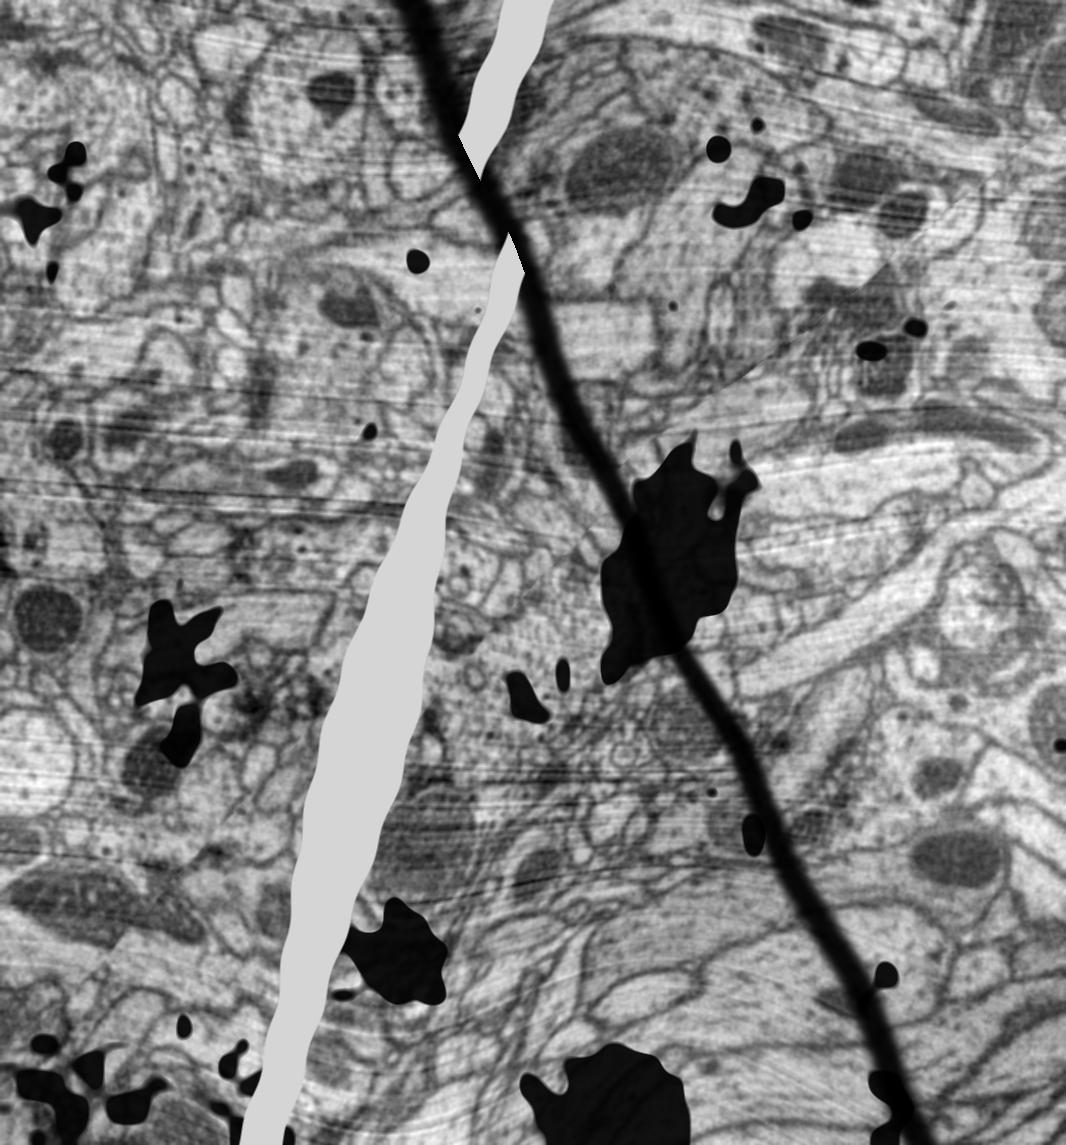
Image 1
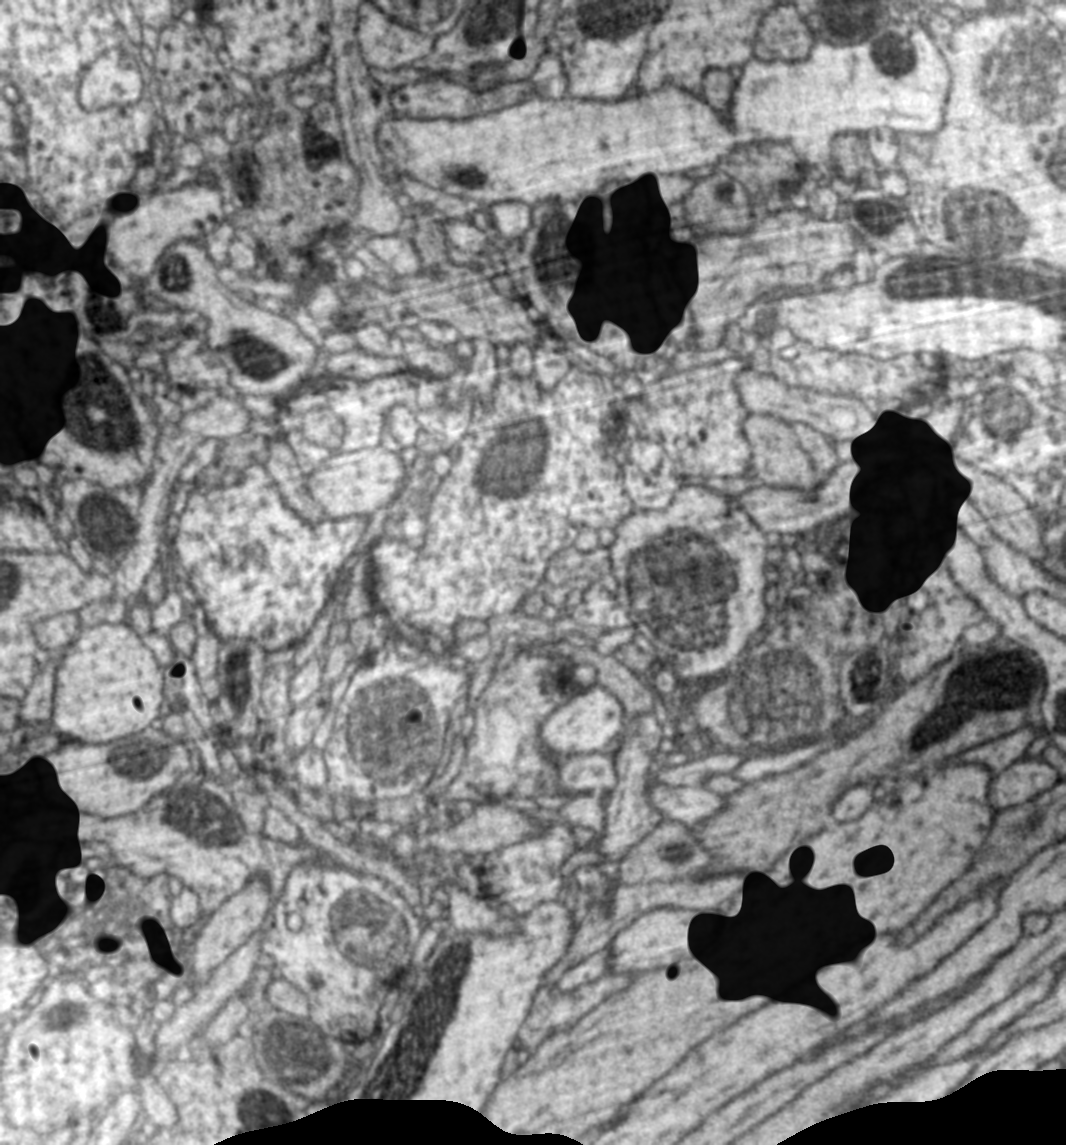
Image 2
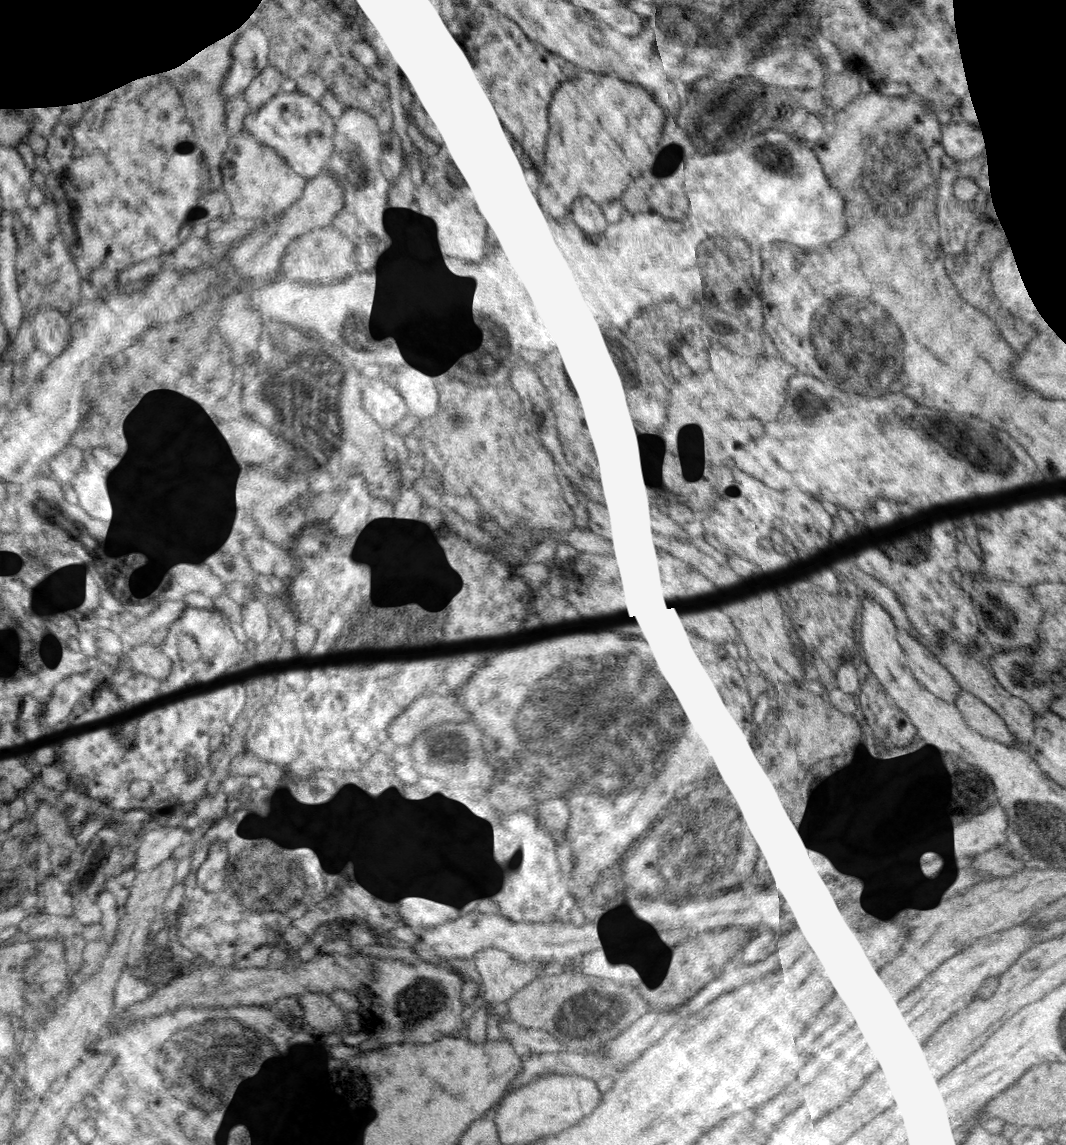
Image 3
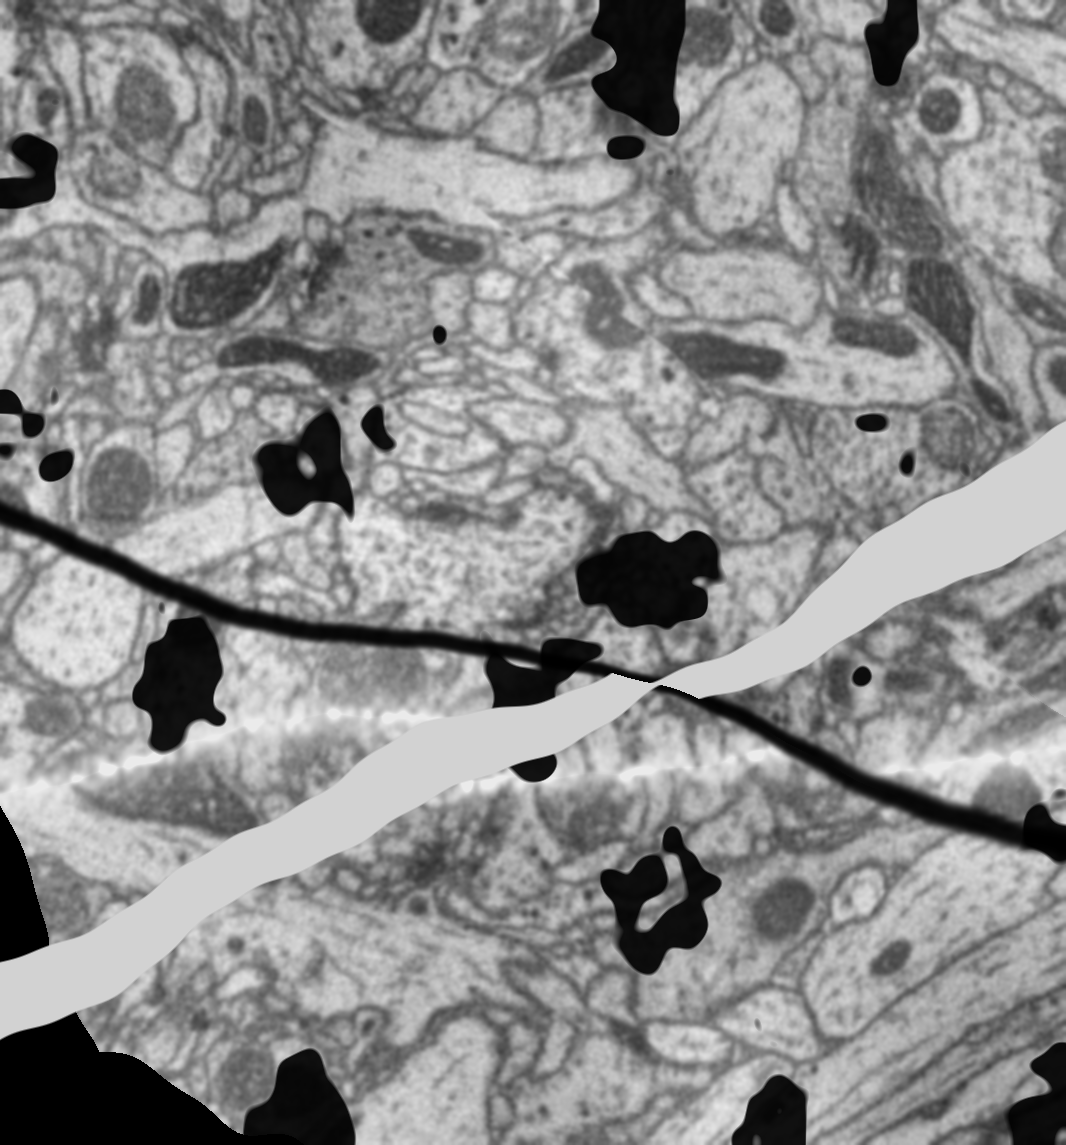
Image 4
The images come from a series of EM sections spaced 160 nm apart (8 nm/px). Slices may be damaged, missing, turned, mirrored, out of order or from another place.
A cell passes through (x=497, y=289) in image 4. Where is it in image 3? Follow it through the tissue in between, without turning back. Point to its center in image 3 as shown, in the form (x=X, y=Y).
(x=383, y=399)

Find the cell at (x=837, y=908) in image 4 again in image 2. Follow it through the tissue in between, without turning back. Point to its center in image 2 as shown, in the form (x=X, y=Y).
(x=856, y=801)

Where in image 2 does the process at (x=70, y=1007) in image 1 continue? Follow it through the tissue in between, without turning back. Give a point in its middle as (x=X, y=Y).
(x=186, y=912)

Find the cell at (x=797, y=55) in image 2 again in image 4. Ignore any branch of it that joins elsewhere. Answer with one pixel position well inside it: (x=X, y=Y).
(x=813, y=84)

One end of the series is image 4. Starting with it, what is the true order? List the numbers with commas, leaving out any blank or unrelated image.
4, 1, 2, 3

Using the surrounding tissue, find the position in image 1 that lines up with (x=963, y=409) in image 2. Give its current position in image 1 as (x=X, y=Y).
(x=924, y=562)

